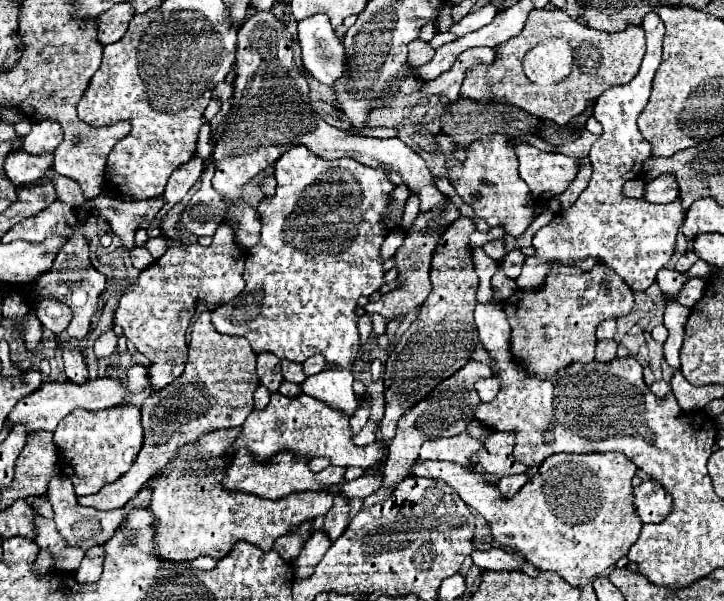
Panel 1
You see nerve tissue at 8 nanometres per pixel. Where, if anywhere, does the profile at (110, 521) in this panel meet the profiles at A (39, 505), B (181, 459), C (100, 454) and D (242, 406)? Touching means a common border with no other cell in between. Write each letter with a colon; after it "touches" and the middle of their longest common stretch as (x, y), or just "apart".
A: touches (50, 505)
B: touches (151, 494)
C: touches (71, 483)
D: touches (110, 509)

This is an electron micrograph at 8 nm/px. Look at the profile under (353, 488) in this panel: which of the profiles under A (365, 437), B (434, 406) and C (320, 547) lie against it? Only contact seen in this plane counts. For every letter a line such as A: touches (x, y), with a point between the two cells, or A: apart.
A: apart
B: touches (383, 477)
C: apart

